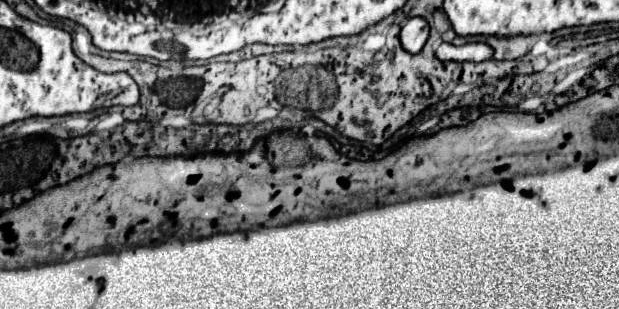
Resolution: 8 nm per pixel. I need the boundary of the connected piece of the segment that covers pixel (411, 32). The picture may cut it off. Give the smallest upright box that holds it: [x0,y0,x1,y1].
[400,17,428,53]

